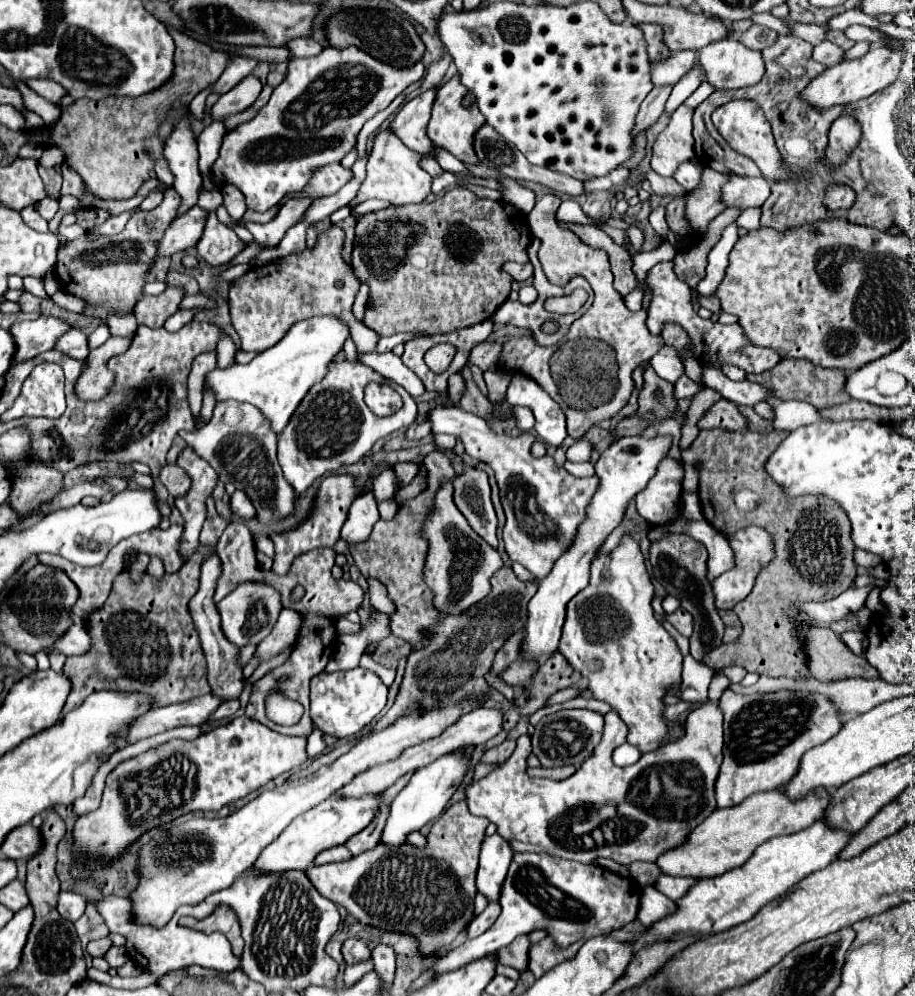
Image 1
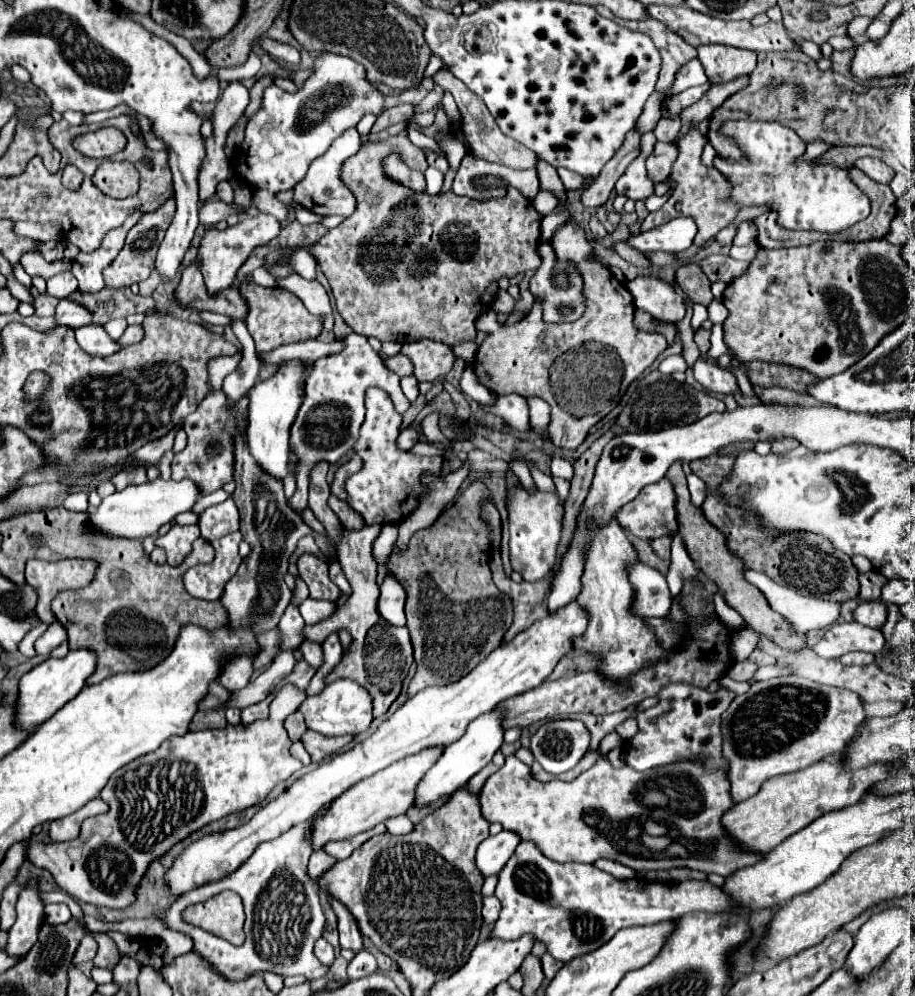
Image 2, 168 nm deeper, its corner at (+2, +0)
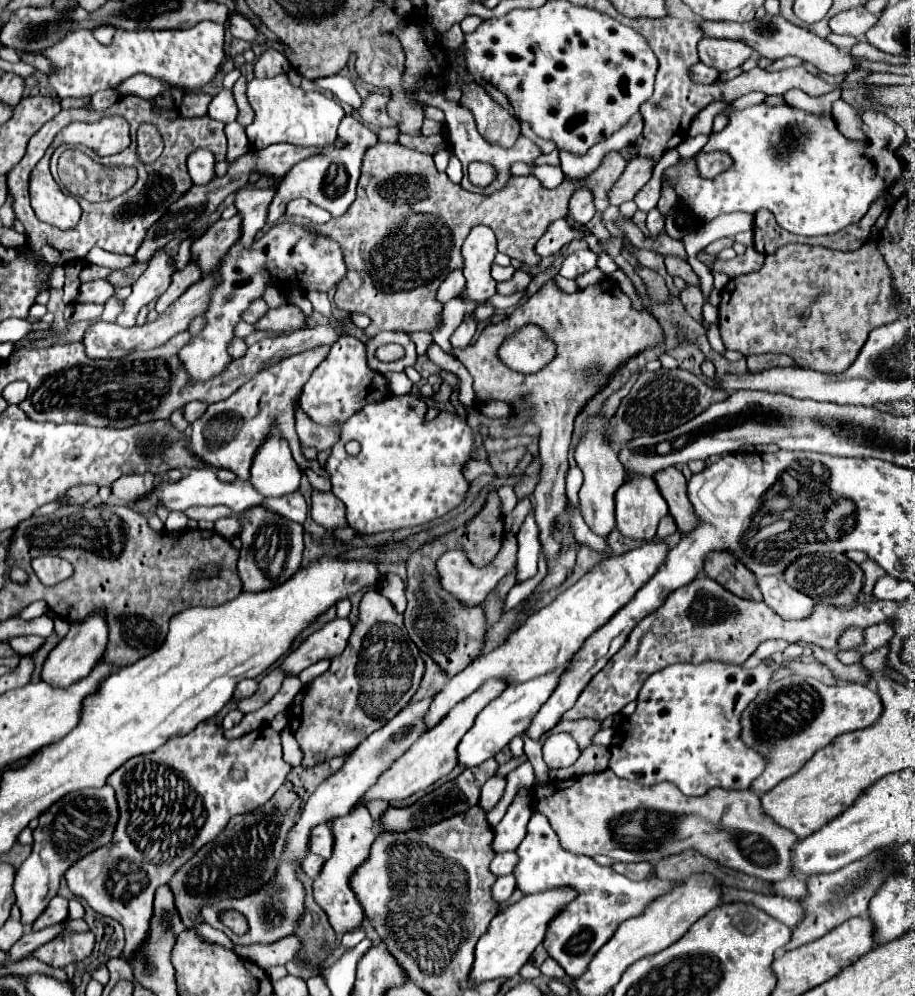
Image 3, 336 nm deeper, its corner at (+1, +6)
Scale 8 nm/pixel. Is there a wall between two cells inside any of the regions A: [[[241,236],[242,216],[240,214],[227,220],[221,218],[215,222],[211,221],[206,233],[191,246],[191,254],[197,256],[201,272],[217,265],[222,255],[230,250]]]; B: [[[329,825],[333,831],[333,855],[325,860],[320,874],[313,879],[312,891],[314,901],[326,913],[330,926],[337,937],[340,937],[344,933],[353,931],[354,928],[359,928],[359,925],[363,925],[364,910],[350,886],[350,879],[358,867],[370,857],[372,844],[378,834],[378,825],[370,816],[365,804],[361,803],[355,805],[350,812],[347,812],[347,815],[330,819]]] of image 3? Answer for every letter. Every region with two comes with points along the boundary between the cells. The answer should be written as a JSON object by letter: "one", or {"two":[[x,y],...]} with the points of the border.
{"A":"one","B":"one"}

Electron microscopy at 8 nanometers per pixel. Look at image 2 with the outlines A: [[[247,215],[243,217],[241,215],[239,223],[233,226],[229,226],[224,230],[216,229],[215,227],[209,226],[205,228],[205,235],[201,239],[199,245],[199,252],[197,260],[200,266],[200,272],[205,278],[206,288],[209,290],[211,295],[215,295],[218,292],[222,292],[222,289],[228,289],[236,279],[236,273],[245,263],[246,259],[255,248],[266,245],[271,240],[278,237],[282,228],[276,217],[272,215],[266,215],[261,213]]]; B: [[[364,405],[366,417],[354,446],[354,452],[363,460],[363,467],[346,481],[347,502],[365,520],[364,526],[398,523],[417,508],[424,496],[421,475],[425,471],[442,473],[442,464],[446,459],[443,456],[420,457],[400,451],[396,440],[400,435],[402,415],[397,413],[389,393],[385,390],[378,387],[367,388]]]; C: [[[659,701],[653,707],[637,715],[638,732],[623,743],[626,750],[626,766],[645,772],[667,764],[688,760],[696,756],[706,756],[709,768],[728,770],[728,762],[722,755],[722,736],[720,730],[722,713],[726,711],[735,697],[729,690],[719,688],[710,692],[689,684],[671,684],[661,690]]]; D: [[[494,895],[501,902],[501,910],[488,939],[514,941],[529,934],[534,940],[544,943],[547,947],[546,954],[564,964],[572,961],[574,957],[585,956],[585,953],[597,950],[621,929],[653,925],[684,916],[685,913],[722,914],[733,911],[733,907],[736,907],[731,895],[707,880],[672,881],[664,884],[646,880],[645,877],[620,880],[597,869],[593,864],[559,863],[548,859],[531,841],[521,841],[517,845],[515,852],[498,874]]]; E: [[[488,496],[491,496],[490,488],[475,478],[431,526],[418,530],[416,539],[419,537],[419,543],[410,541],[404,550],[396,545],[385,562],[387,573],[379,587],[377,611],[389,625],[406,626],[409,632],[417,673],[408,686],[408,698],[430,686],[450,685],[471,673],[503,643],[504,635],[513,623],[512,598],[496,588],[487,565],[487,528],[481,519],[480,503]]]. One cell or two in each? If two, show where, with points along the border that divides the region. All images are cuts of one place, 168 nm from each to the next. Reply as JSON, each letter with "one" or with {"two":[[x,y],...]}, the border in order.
{"A":"one","B":"one","C":"one","D":"one","E":{"two":[[386,576],[392,576],[405,592],[403,609],[406,625]]}}

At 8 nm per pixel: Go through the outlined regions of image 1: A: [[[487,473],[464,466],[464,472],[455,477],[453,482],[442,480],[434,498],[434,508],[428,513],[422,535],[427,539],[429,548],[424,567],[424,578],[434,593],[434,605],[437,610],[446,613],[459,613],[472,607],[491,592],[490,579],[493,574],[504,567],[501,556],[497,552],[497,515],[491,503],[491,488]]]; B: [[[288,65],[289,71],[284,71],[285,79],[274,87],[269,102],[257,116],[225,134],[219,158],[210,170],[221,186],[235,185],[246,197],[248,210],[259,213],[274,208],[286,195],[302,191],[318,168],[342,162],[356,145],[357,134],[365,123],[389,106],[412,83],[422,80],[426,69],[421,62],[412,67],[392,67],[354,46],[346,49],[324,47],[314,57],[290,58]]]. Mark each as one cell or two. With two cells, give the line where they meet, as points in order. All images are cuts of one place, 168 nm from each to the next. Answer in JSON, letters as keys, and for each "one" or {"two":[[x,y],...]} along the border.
{"A":{"two":[[452,482],[454,504],[462,512],[468,524],[495,550]]},"B":"one"}

